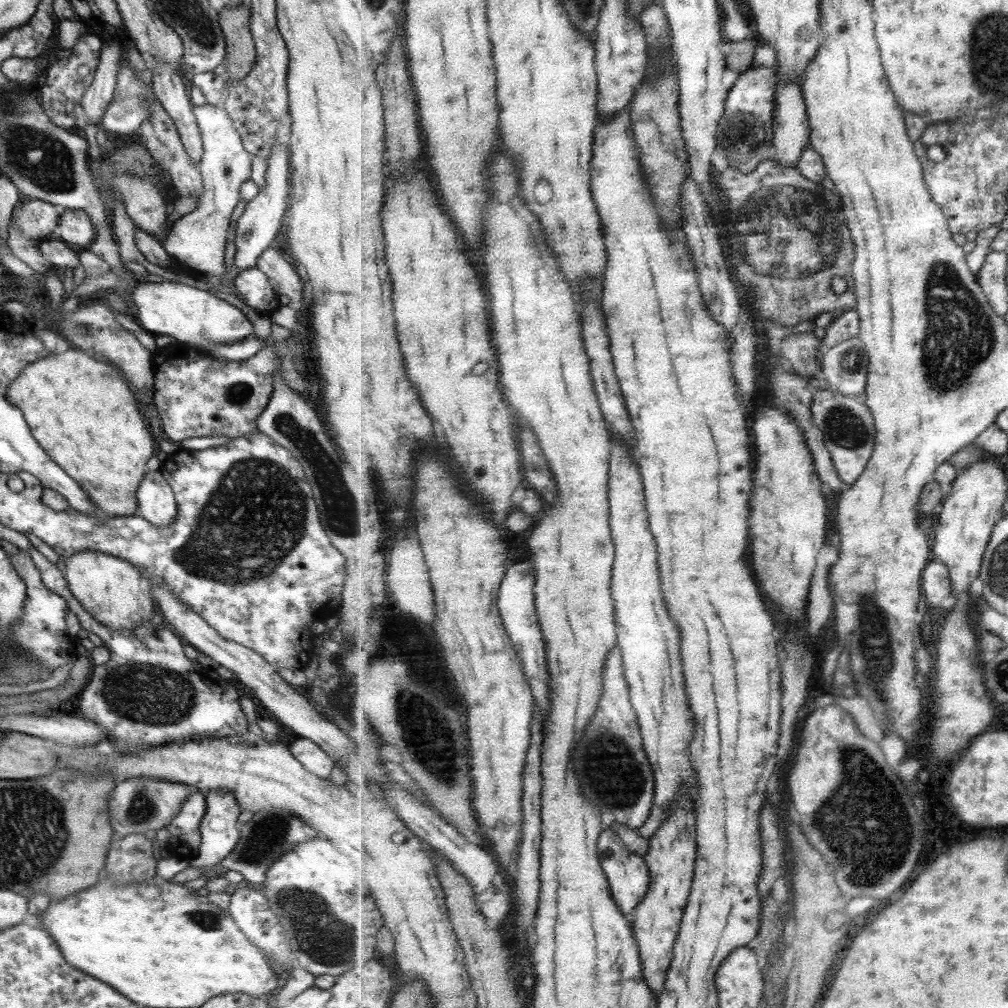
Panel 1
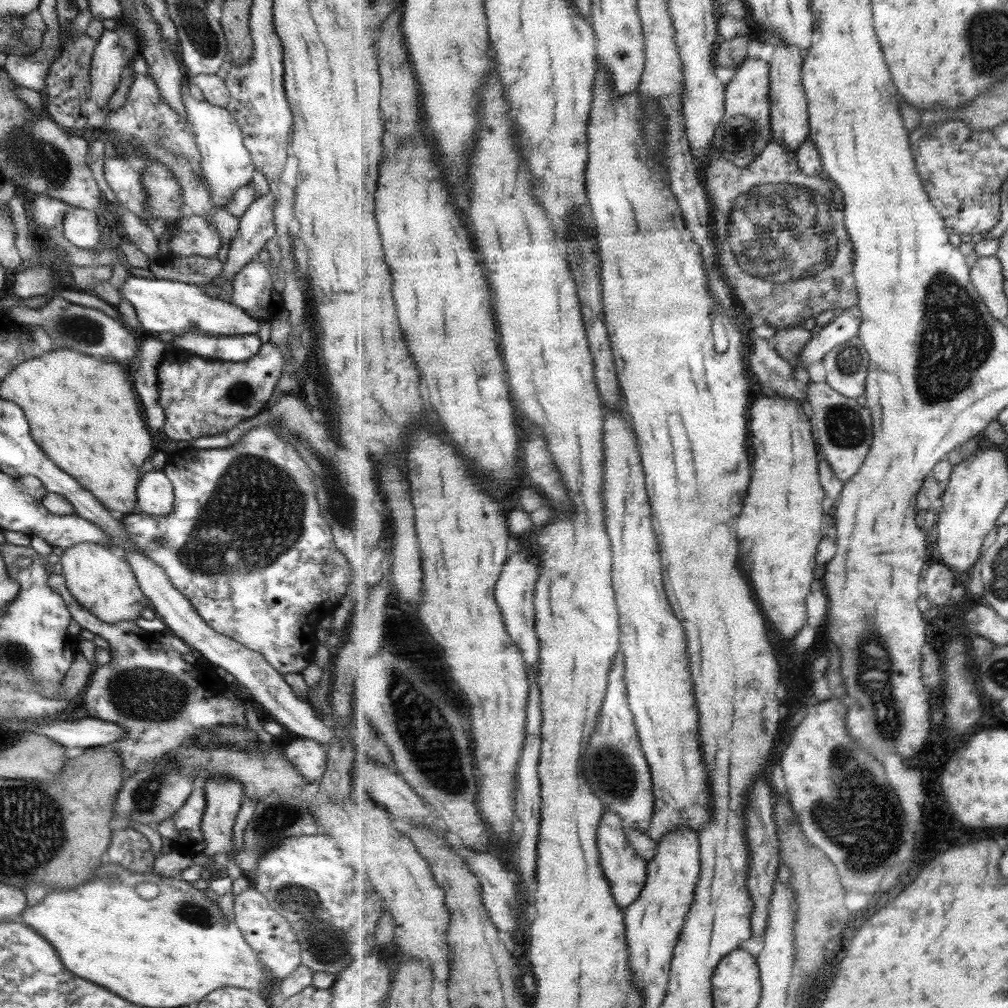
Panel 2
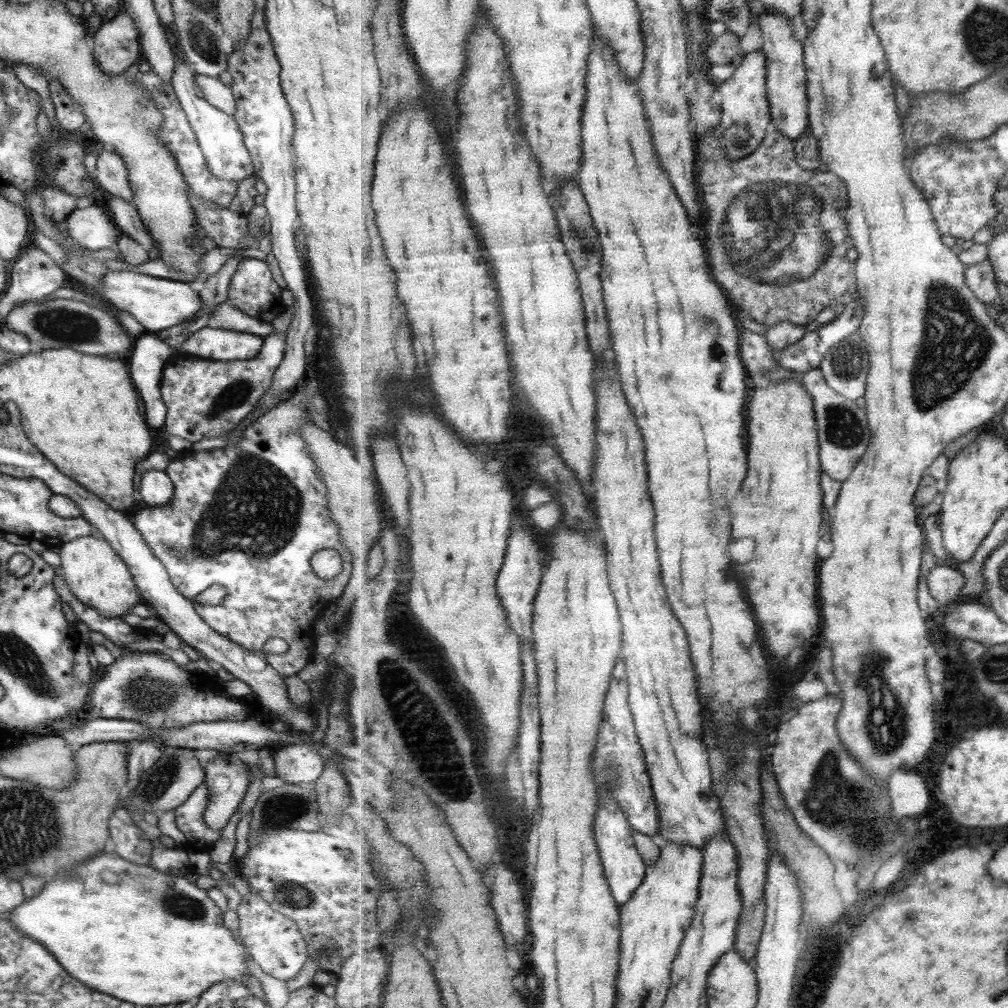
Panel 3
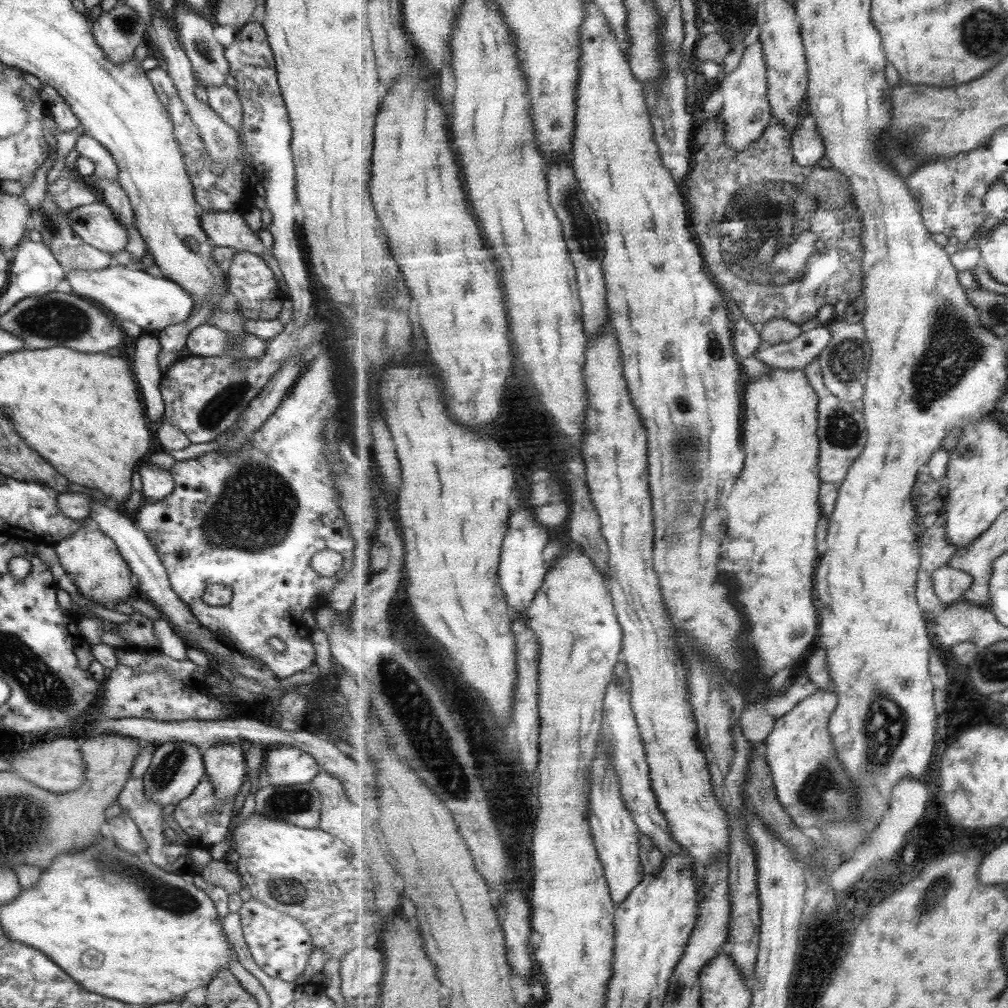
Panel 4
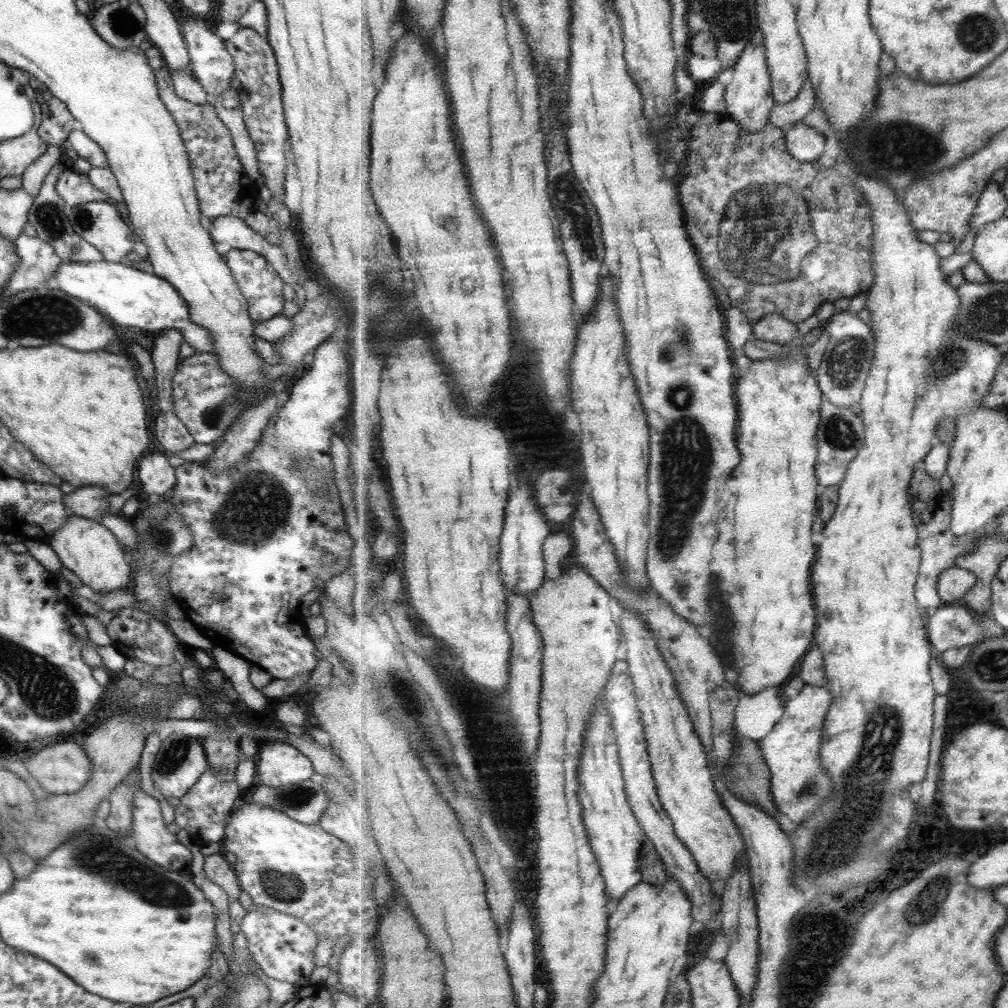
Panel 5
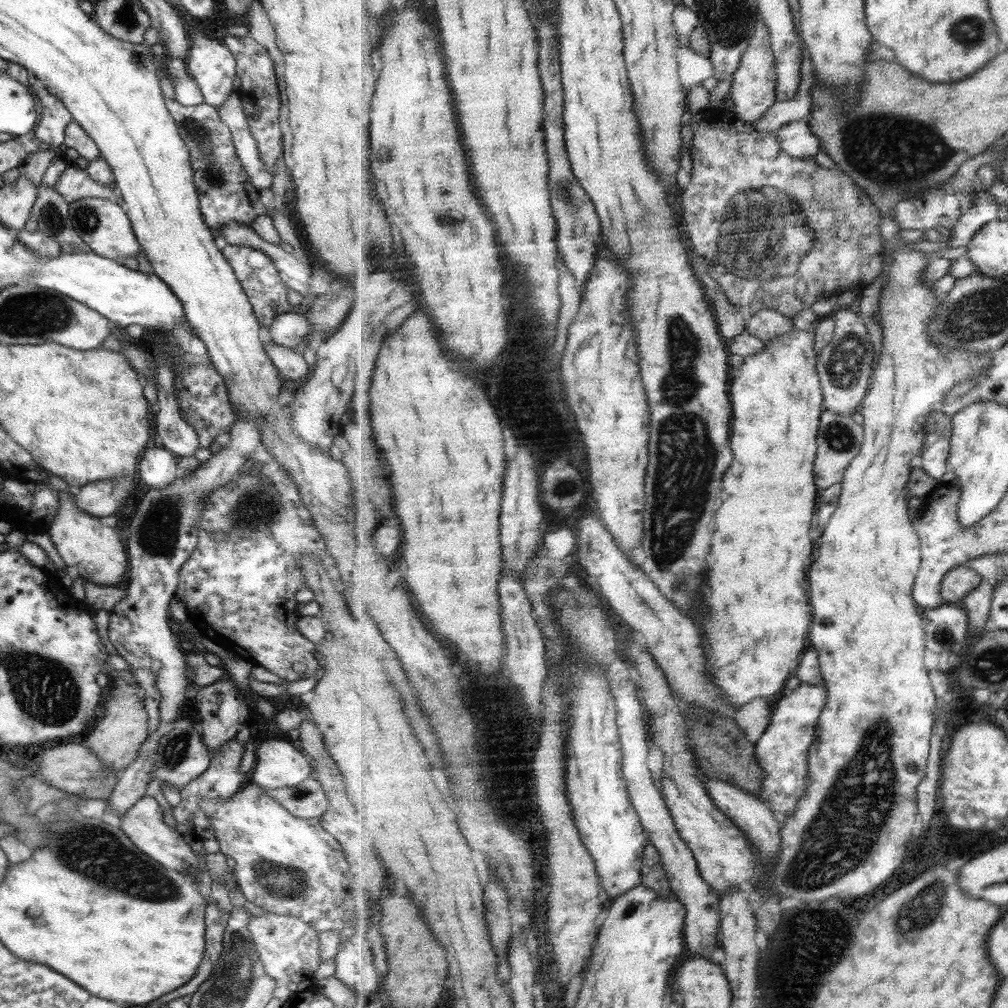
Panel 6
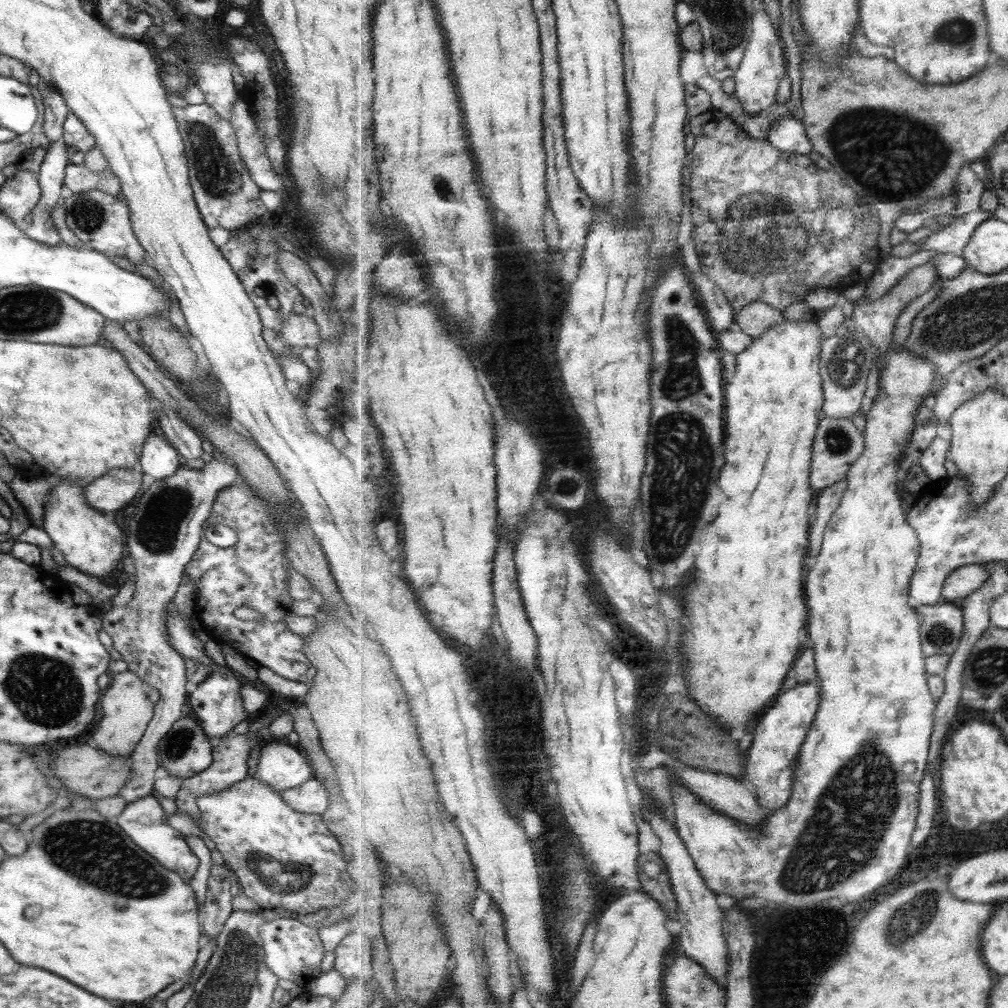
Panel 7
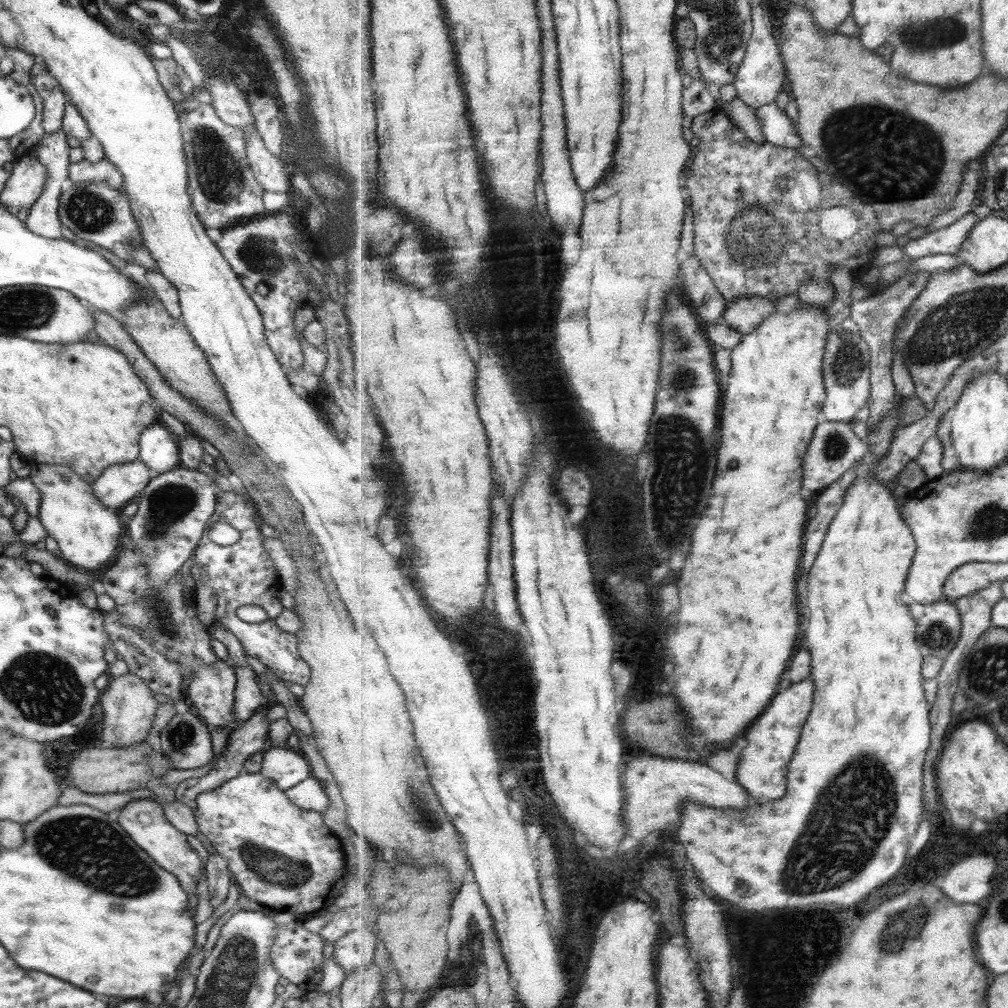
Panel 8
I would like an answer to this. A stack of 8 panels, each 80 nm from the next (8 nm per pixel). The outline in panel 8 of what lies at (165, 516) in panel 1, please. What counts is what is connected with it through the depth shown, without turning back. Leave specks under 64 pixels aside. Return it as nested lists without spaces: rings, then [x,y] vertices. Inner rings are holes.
[[[155,421],[139,433],[137,459],[149,470],[160,473],[177,468],[180,464],[177,441],[162,422]]]

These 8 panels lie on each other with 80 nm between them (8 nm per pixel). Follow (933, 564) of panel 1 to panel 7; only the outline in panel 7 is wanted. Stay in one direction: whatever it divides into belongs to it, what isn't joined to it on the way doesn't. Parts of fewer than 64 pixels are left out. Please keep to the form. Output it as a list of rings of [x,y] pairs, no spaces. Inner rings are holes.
[[[968,564],[956,568],[948,577],[943,589],[946,602],[957,603],[979,590],[989,580],[991,573],[982,564]]]

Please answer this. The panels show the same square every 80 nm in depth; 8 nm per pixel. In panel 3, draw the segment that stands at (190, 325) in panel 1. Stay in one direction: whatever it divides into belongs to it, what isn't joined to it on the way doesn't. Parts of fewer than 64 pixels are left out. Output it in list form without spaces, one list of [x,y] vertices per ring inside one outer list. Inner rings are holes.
[[[116,271],[106,272],[100,278],[100,283],[101,286],[97,290],[85,286],[85,283],[81,283],[77,288],[81,288],[85,294],[99,294],[101,299],[113,305],[113,308],[120,312],[128,312],[143,326],[145,332],[151,334],[185,322],[196,315],[203,306],[193,285],[171,279],[155,278],[138,272]],[[223,302],[213,308],[210,312],[210,318],[219,324],[219,328],[225,330],[247,333],[262,338],[274,332],[273,323],[266,323],[255,317],[247,316],[228,302]]]

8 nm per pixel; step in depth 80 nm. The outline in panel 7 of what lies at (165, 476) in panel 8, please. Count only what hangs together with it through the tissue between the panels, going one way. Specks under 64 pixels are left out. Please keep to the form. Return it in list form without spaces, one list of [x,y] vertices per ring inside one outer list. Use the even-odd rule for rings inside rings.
[[[222,457],[220,460],[211,459],[208,463],[204,463],[204,466],[200,468],[200,470],[195,469],[188,469],[183,467],[178,467],[178,469],[171,475],[162,478],[161,480],[154,480],[151,482],[150,487],[147,487],[145,491],[139,496],[139,500],[137,500],[137,508],[135,508],[135,520],[131,518],[131,522],[127,524],[127,554],[128,560],[127,567],[132,570],[132,578],[134,580],[134,591],[132,592],[132,596],[130,601],[125,603],[122,606],[113,606],[108,611],[102,611],[100,617],[101,623],[101,632],[107,633],[108,636],[111,638],[113,650],[121,654],[121,658],[126,662],[126,670],[135,674],[135,676],[139,677],[139,680],[142,680],[149,689],[157,690],[159,693],[159,699],[157,703],[154,705],[153,710],[153,719],[147,724],[147,728],[145,728],[145,732],[142,738],[139,740],[139,743],[134,748],[132,754],[130,755],[130,767],[132,768],[129,771],[129,780],[125,781],[125,785],[119,789],[117,796],[123,798],[123,800],[127,803],[133,802],[137,799],[148,798],[150,792],[152,791],[152,785],[154,783],[154,771],[157,768],[157,761],[155,761],[155,754],[156,754],[156,747],[159,744],[159,740],[163,739],[163,736],[167,734],[167,730],[171,728],[171,724],[175,722],[175,720],[179,720],[183,715],[180,711],[181,706],[185,704],[185,699],[187,697],[187,693],[184,689],[185,684],[185,675],[187,672],[185,671],[183,665],[183,659],[171,648],[171,645],[167,642],[166,634],[165,634],[165,627],[164,627],[164,618],[165,614],[165,604],[171,601],[173,594],[175,594],[177,585],[179,584],[179,580],[181,580],[181,574],[184,572],[184,566],[191,560],[192,554],[195,552],[195,549],[198,547],[200,538],[202,537],[202,529],[205,527],[204,522],[208,519],[209,515],[211,515],[211,507],[214,503],[216,492],[219,492],[222,488],[230,485],[230,482],[238,476],[238,472],[234,467],[234,464],[230,462],[230,460],[226,460],[226,457]]]

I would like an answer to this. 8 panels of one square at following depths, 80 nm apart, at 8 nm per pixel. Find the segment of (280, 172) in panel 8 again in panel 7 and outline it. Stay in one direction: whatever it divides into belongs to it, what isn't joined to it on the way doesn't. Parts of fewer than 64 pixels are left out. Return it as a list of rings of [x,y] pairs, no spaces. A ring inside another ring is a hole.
[[[239,98],[231,107],[231,126],[235,129],[239,156],[244,162],[250,179],[260,188],[269,192],[283,192],[283,178],[273,171],[265,154],[265,147],[248,106]]]

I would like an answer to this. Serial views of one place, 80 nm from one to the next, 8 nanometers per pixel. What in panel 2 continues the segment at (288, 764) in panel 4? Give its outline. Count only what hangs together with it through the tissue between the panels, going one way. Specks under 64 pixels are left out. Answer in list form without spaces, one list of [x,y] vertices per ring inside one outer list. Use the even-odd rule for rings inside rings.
[[[293,740],[283,746],[282,757],[301,775],[305,783],[318,782],[325,772],[326,750],[313,740]]]

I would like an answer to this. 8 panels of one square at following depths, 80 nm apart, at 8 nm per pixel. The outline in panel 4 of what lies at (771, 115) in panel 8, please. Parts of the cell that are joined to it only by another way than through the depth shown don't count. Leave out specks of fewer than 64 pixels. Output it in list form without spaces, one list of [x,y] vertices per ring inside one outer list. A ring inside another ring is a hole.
[[[797,127],[792,133],[792,151],[800,165],[810,167],[819,164],[826,156],[826,146],[822,134],[814,130]]]

